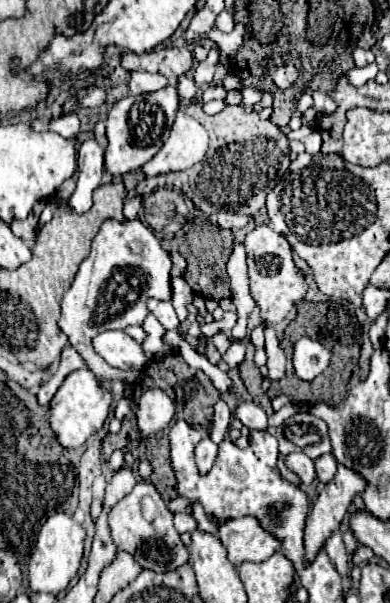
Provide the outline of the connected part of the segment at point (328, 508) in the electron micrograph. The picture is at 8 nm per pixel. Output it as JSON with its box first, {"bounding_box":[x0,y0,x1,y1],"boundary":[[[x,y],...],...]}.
{"bounding_box":[304,463,368,561],"boundary":[[[342,463],[338,465],[338,471],[334,475],[334,479],[330,483],[324,485],[324,489],[320,491],[314,507],[312,507],[312,513],[308,515],[308,521],[306,521],[306,531],[304,531],[304,547],[306,547],[306,559],[312,561],[314,555],[318,553],[318,549],[324,545],[324,541],[340,527],[340,521],[344,519],[346,511],[348,511],[348,505],[352,503],[352,499],[356,495],[362,495],[364,489],[368,487],[368,483],[364,483],[364,477],[360,473],[356,473],[354,469],[350,467],[344,467]]]}

